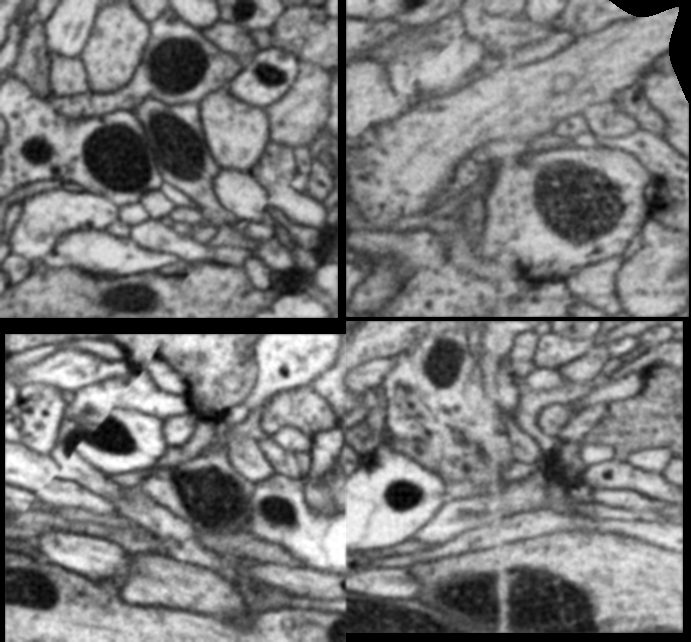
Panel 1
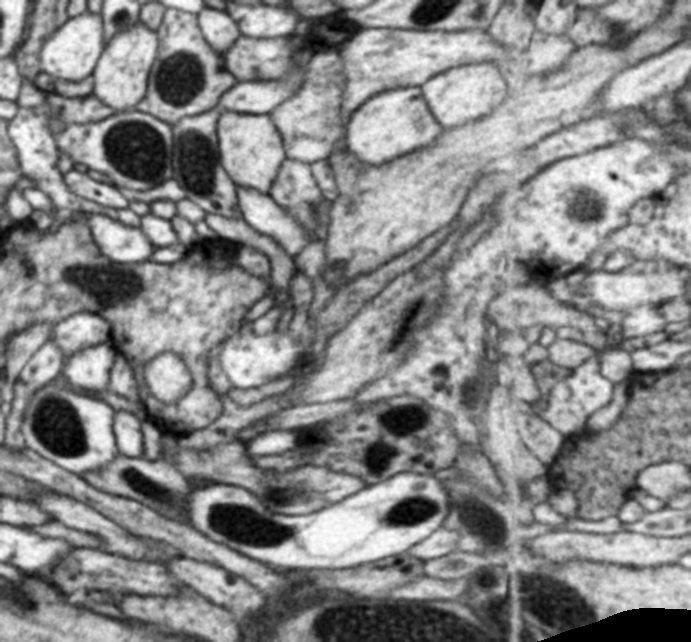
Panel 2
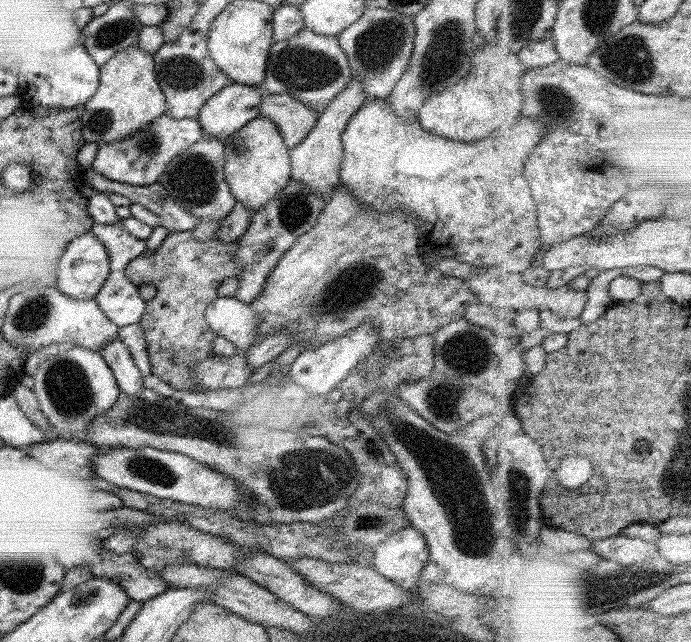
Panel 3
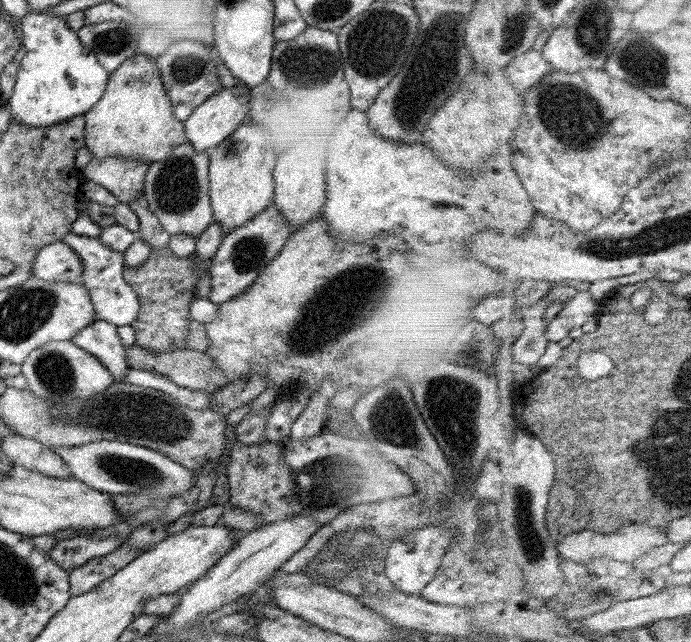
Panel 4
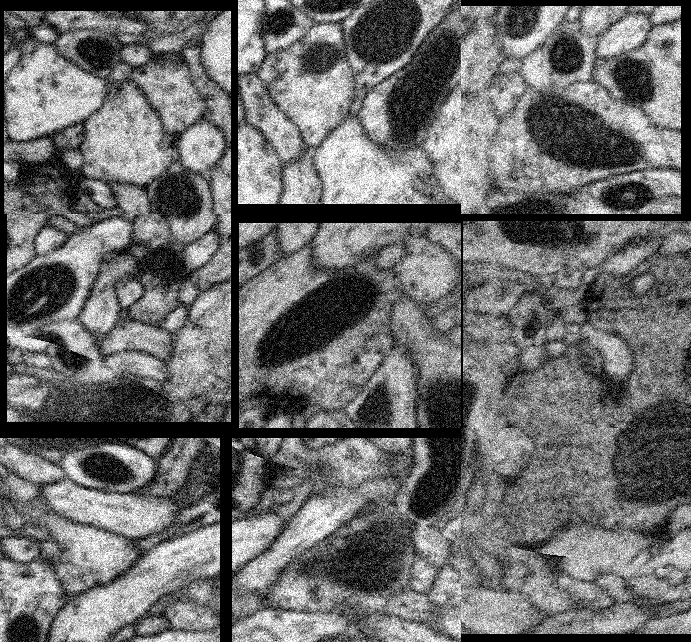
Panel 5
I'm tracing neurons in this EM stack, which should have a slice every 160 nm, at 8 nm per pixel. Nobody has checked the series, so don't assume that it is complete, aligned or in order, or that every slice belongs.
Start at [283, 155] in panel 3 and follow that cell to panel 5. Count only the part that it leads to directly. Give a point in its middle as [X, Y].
[247, 174]

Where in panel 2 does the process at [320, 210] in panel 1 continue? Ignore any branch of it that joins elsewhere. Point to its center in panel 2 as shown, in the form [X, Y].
[259, 212]

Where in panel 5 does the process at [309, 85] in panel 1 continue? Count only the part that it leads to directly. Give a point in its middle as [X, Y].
[275, 128]

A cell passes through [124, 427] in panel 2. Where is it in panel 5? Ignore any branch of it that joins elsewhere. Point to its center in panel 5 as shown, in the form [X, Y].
[102, 313]

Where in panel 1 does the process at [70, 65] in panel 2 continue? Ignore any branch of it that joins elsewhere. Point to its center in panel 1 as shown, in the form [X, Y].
[72, 22]

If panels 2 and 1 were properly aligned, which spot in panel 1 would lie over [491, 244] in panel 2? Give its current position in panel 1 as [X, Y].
[492, 218]

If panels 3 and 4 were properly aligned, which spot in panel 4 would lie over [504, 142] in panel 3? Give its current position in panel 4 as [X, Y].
[502, 145]

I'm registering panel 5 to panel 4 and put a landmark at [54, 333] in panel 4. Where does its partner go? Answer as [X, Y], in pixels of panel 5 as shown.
[59, 321]

